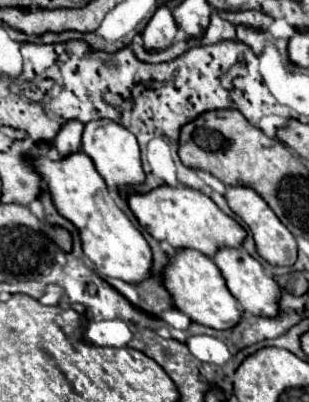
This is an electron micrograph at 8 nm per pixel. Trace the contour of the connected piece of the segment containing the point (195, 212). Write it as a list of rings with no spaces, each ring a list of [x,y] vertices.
[[[160,185],[148,193],[130,193],[128,207],[136,215],[138,223],[158,241],[168,241],[172,247],[190,247],[212,257],[220,247],[240,247],[246,231],[240,223],[228,217],[216,207],[216,203],[204,193],[182,187]]]

